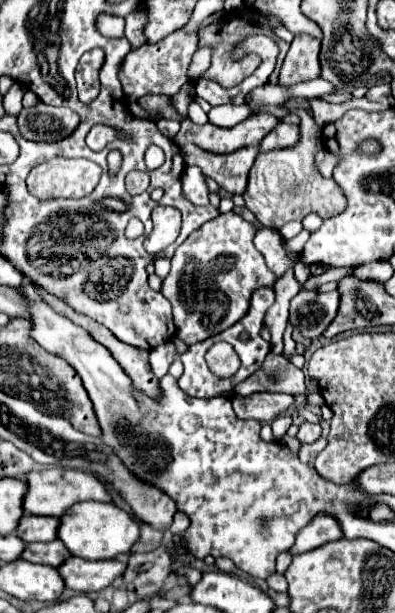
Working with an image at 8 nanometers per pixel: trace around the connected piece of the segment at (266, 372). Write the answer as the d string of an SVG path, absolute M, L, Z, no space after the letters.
M269 353L263 365L243 383L239 383L237 395L251 395L257 391L275 391L301 395L305 393L305 375L301 369L291 365L283 355Z

